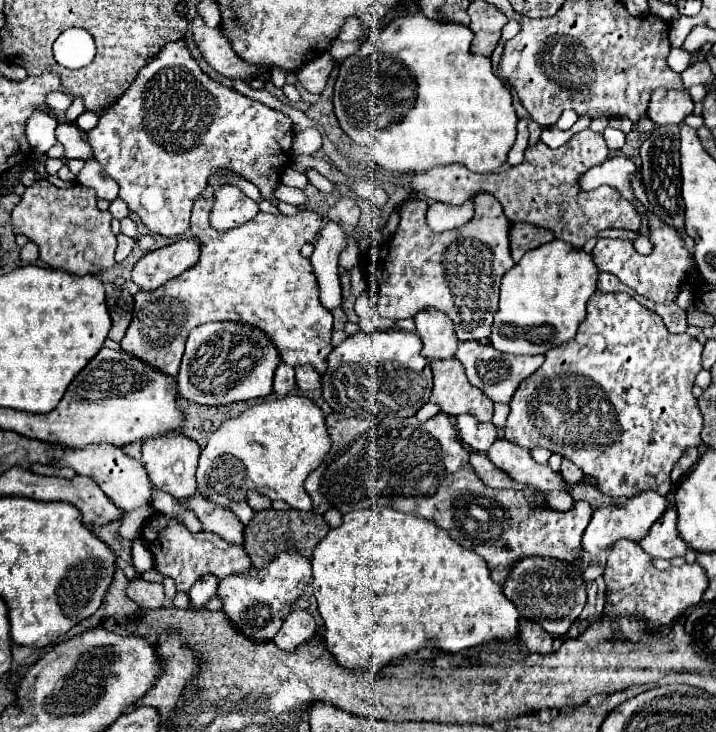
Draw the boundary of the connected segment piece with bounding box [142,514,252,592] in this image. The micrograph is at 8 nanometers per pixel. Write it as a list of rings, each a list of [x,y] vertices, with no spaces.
[[[158,514],[150,520],[146,520],[142,528],[142,540],[154,554],[154,566],[158,572],[164,576],[170,576],[176,580],[176,588],[180,592],[188,592],[192,584],[204,576],[204,574],[214,574],[218,580],[224,580],[226,576],[234,576],[238,572],[246,572],[252,564],[250,558],[246,556],[246,550],[242,546],[232,546],[218,538],[216,534],[208,532],[188,532],[178,520],[166,514]]]

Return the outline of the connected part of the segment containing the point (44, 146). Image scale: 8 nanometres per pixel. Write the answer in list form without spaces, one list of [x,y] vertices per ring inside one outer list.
[[[36,112],[26,124],[26,138],[34,152],[48,152],[56,144],[56,118]]]

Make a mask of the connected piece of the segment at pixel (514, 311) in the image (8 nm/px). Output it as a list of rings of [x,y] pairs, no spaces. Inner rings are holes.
[[[552,240],[542,244],[522,256],[502,278],[500,284],[500,306],[494,316],[490,344],[498,352],[506,354],[546,354],[550,348],[572,340],[578,332],[580,322],[586,318],[586,302],[596,290],[598,268],[590,254],[574,248],[562,240]]]

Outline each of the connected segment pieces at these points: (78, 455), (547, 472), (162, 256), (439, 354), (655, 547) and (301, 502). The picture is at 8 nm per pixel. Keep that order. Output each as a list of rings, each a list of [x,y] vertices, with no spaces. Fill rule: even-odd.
[[[88,446],[82,450],[68,448],[56,466],[70,466],[76,470],[76,474],[88,476],[94,482],[98,482],[102,492],[124,512],[132,512],[136,508],[152,504],[152,486],[144,466],[134,458],[130,458],[122,448],[116,446]]]
[[[498,438],[486,454],[500,470],[520,484],[530,484],[542,492],[564,488],[560,474],[556,474],[550,466],[538,464],[528,450],[506,438]]]
[[[178,240],[140,258],[132,270],[132,282],[142,290],[156,290],[192,268],[198,262],[198,256],[200,244],[196,240]]]
[[[422,310],[414,316],[418,336],[422,340],[422,356],[428,360],[452,358],[458,348],[454,324],[438,310]]]
[[[668,508],[656,522],[650,532],[638,542],[640,548],[644,548],[652,558],[674,558],[674,556],[686,556],[688,546],[678,534],[678,520],[674,508]]]
[[[286,396],[254,404],[210,434],[198,460],[198,494],[222,508],[230,508],[232,502],[246,502],[252,490],[270,500],[284,500],[292,510],[312,512],[312,500],[304,490],[304,480],[322,464],[330,446],[324,414],[310,398]]]

